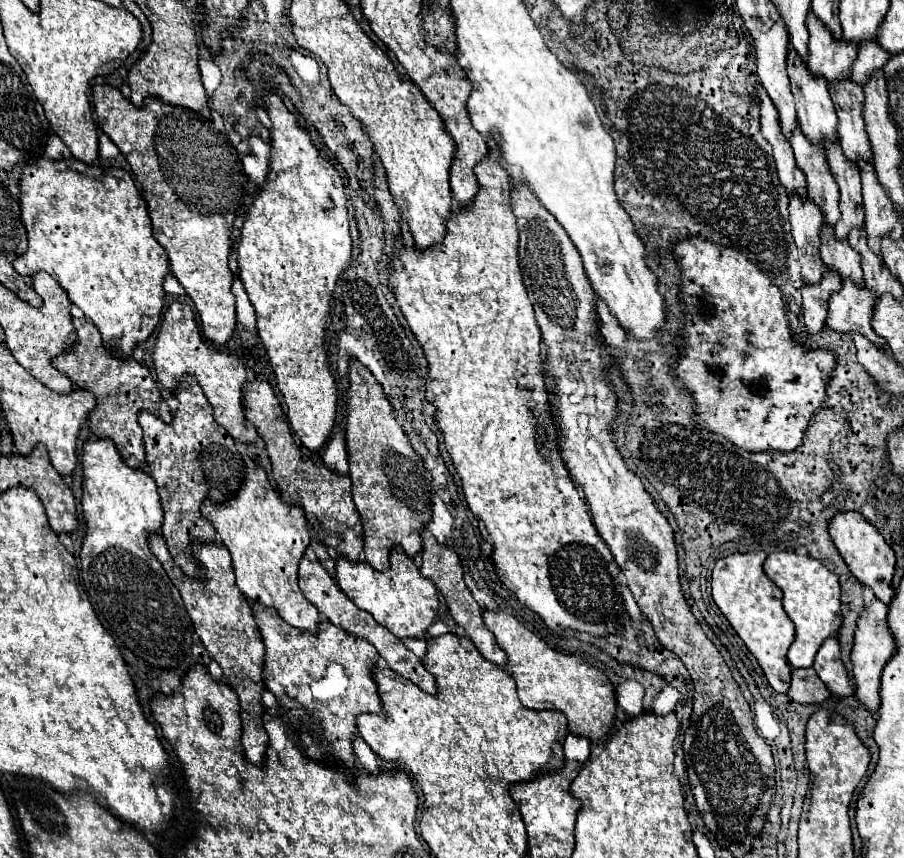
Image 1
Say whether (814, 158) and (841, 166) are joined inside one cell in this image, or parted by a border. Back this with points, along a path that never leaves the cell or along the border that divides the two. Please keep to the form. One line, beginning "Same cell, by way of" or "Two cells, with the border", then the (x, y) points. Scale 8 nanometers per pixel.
Two cells, with the border (822, 146), (825, 149), (825, 155), (832, 174), (839, 186), (839, 209), (841, 216), (834, 227)

